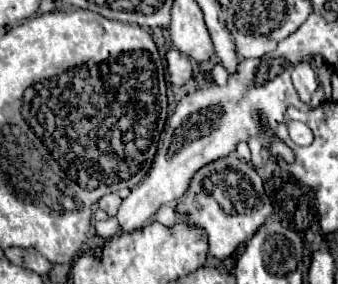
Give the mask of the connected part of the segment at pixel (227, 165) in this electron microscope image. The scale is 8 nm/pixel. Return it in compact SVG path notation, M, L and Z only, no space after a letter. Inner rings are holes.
M227 156L209 166L201 168L189 186L187 198L177 204L181 218L187 216L187 222L199 224L209 234L209 254L215 258L229 258L239 244L245 244L255 236L255 230L273 214L273 204L265 194L261 176L255 168L247 166L245 160L237 156ZM191 210L191 216L189 216Z

